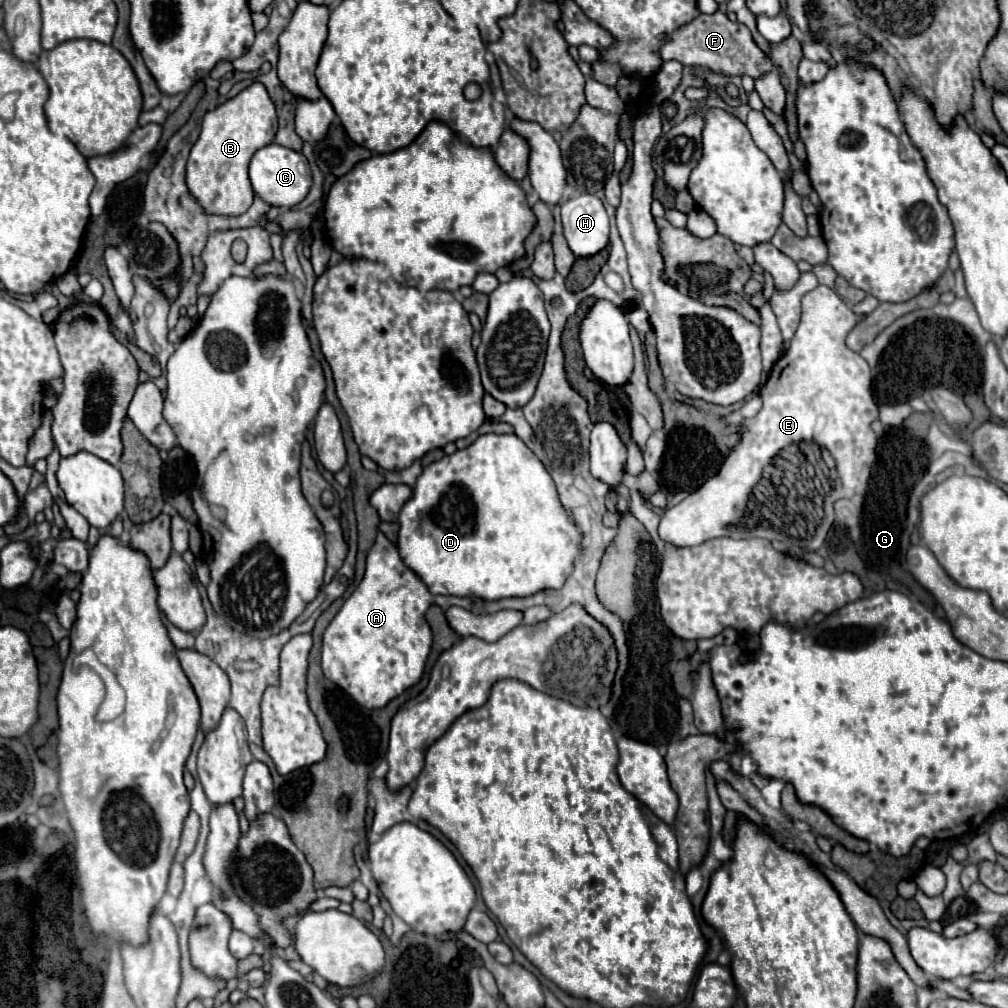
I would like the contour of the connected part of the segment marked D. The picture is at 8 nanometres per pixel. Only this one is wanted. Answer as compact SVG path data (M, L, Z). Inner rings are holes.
M485 434L485 436L479 436L465 450L457 450L455 454L443 456L441 460L429 464L423 470L423 474L417 478L417 484L413 488L413 498L403 506L398 524L401 524L397 539L399 554L403 556L405 564L415 574L421 576L421 580L427 584L431 594L479 596L487 602L495 602L495 600L503 600L503 598L527 598L527 596L533 596L533 594L537 594L541 590L549 590L549 588L557 590L557 588L563 588L565 580L569 578L569 574L573 570L573 560L581 552L581 532L577 532L577 526L569 520L569 514L565 512L565 508L563 508L563 504L557 496L557 488L553 484L553 478L549 476L549 472L545 470L541 460L515 434L503 434L503 436ZM415 534L419 534L419 540L411 540L411 536L415 536Z

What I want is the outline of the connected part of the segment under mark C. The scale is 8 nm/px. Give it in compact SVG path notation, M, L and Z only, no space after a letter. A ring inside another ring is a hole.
M269 144L255 152L255 156L251 158L251 164L249 164L249 178L251 178L255 194L263 202L277 206L277 208L281 208L281 206L293 208L307 196L307 192L311 188L311 170L309 170L305 156L301 152L289 150L279 144Z

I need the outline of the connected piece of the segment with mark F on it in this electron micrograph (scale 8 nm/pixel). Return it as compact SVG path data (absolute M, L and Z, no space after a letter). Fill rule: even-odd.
M723 12L699 14L689 24L673 30L665 38L665 42L659 46L659 56L663 62L679 60L681 64L705 66L705 68L711 68L713 72L719 72L725 76L749 74L751 78L757 78L773 68L771 60L753 42L749 28L739 22L731 22L727 18L727 14L723 14Z

